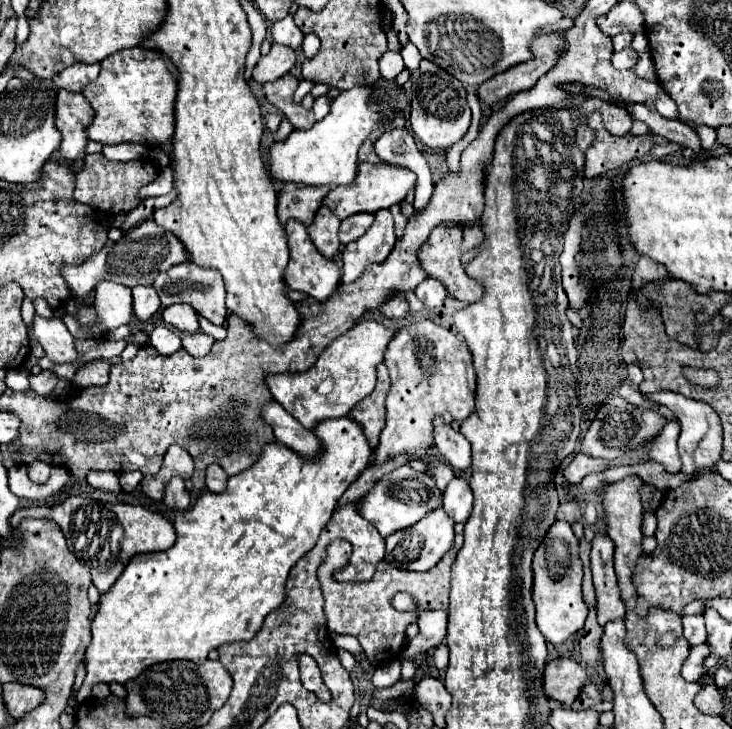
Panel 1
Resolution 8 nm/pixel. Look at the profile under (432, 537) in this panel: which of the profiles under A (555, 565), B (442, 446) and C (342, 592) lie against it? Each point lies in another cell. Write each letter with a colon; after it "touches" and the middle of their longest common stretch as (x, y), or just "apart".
A: apart
B: apart
C: touches (413, 570)

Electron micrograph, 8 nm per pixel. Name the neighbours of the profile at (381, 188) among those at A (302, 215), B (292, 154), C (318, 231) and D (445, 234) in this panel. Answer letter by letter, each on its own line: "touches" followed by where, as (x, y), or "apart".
A: touches (325, 196)
B: touches (349, 182)
C: touches (331, 211)
D: apart

